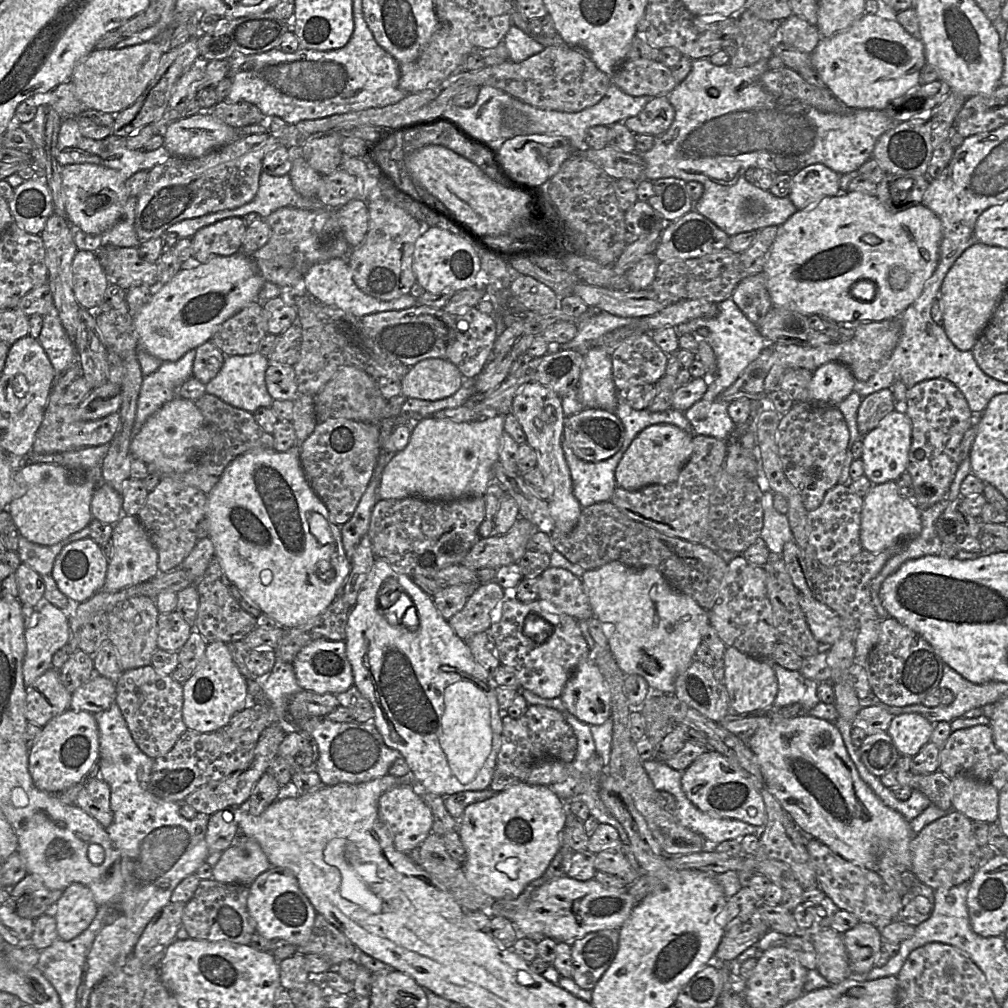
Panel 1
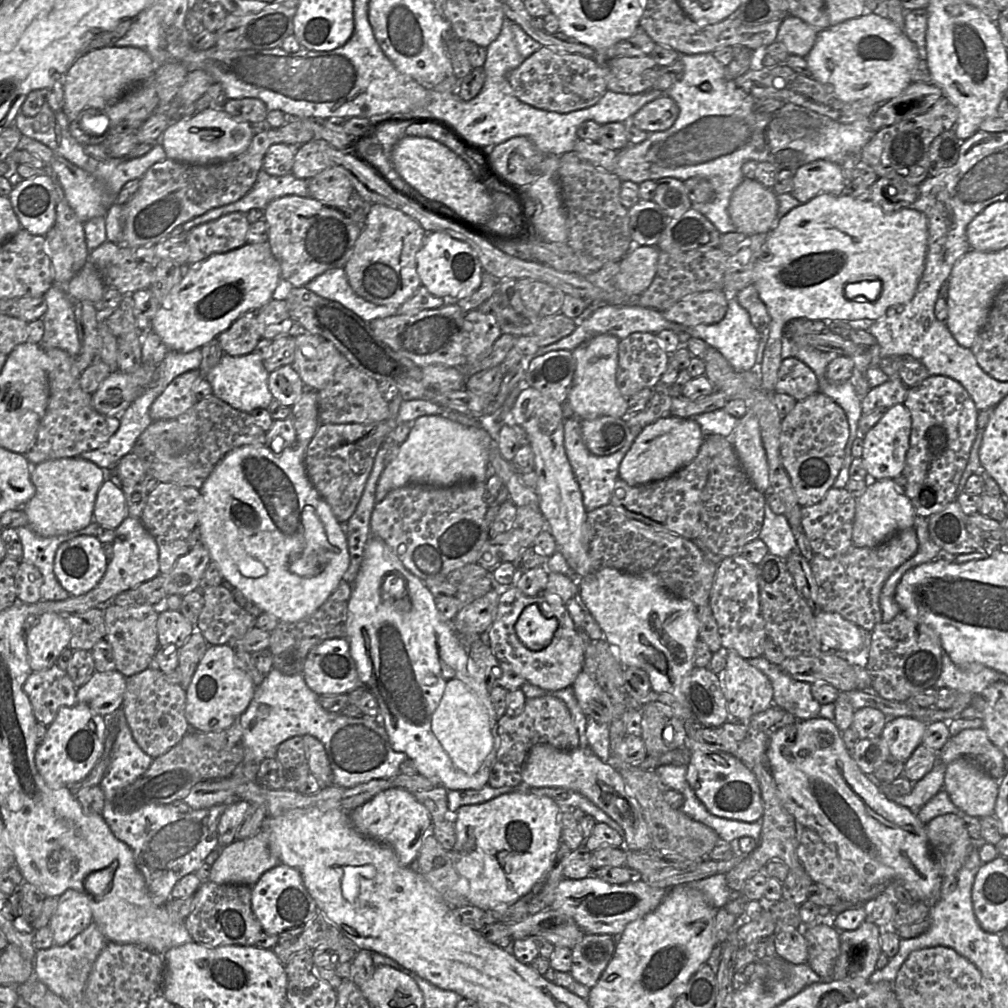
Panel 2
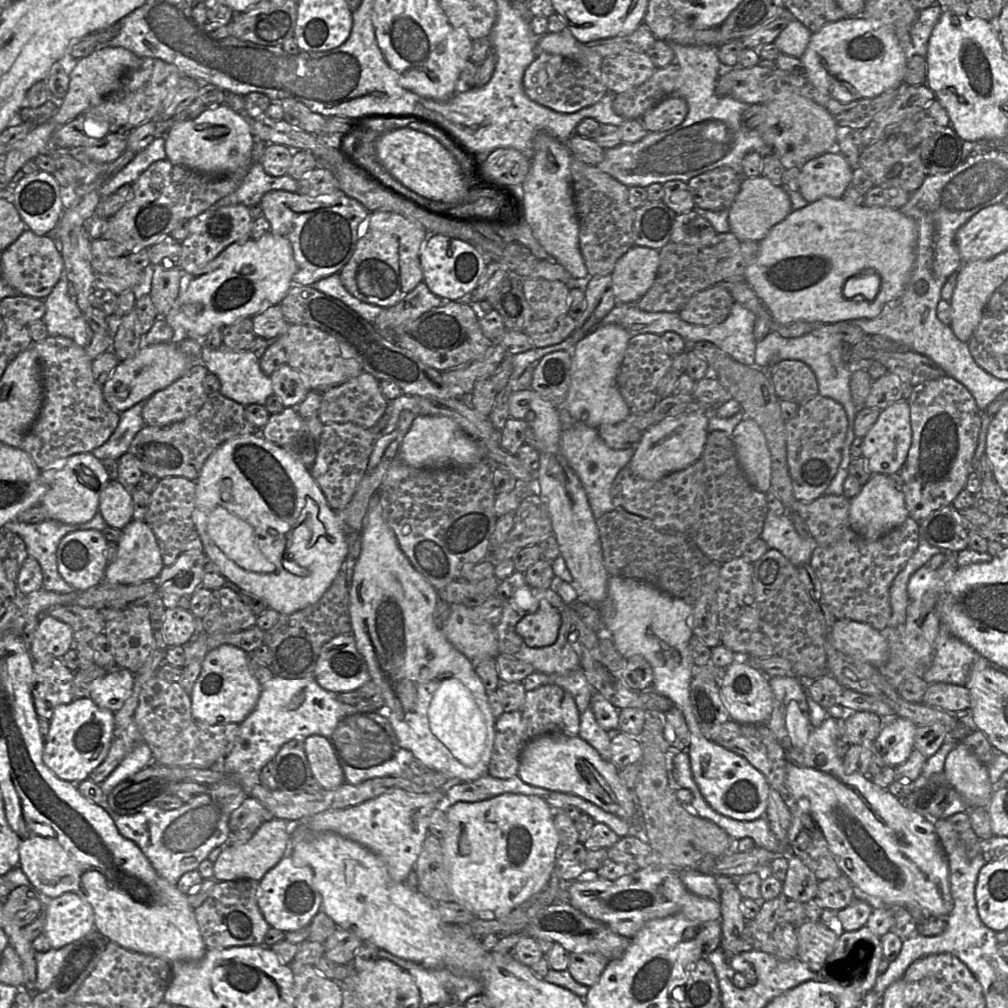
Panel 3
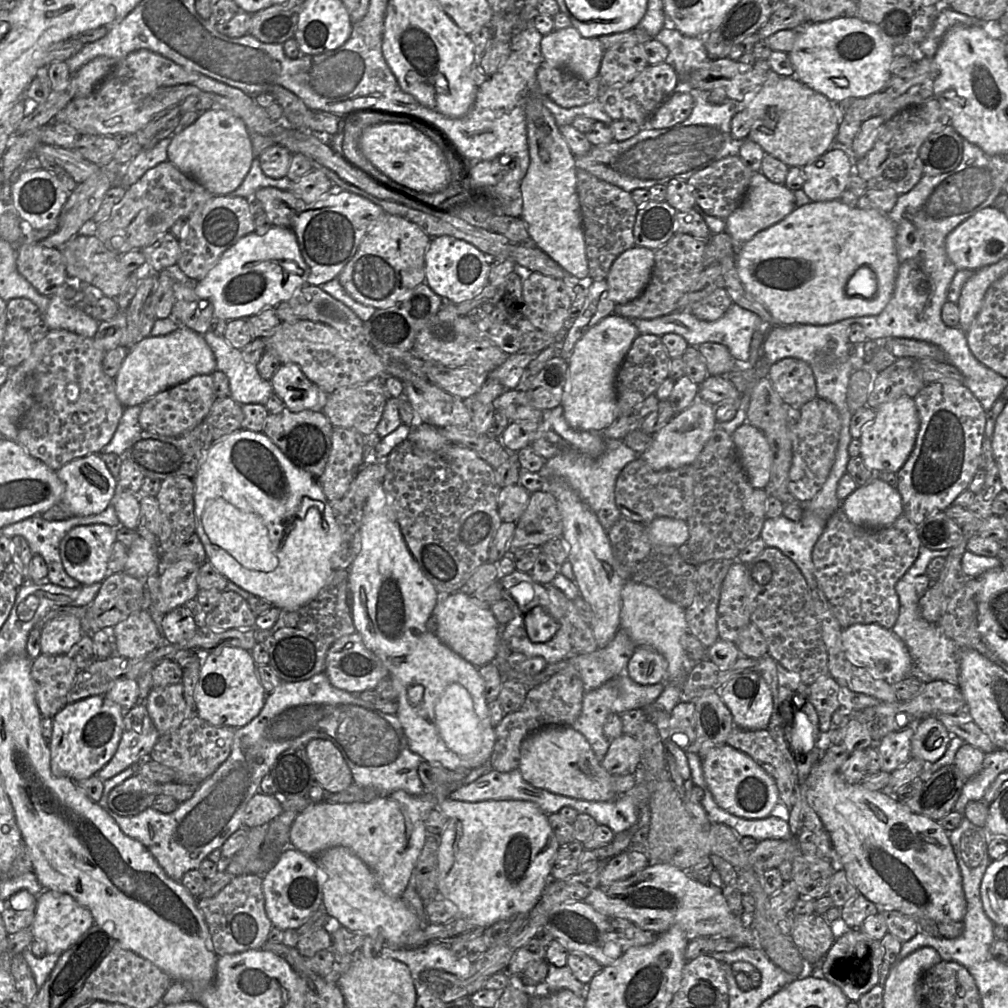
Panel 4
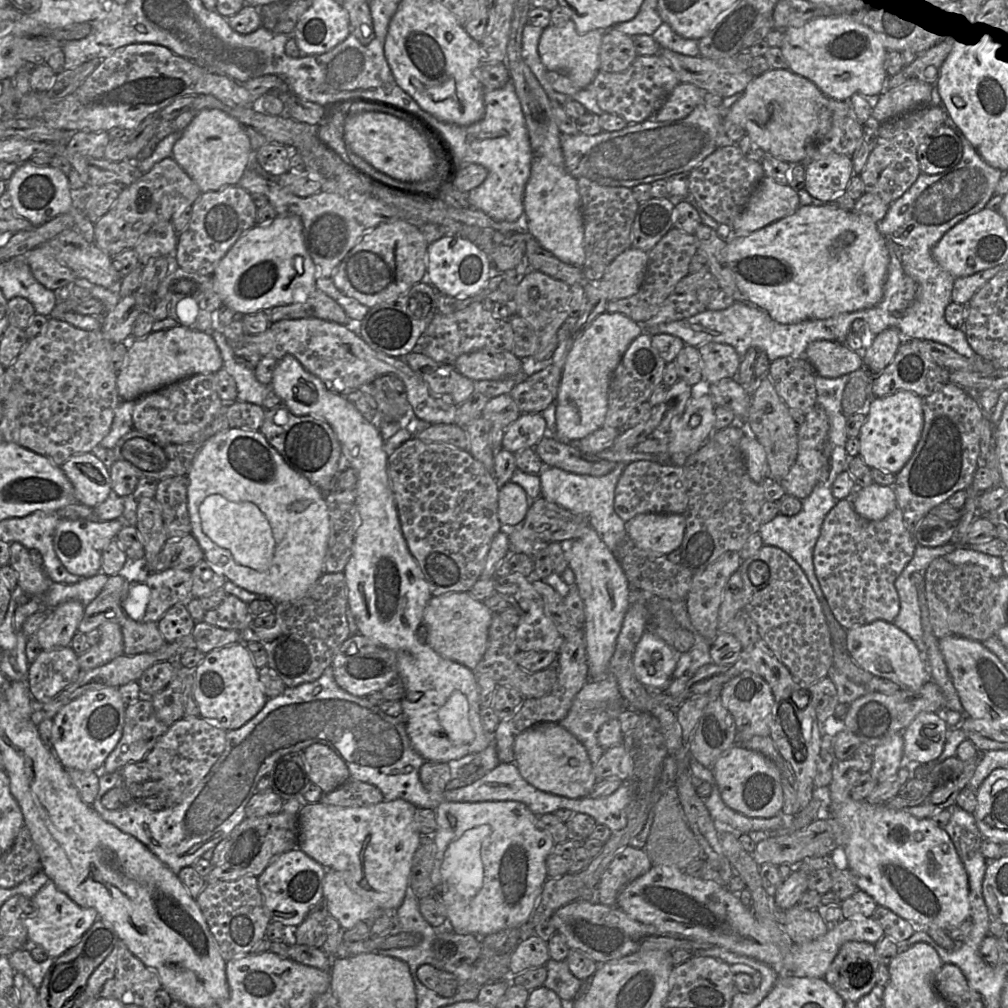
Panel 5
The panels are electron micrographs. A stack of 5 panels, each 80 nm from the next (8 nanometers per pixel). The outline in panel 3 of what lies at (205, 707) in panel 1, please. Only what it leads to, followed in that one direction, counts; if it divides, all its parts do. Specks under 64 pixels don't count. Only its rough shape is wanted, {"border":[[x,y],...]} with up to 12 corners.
{"border":[[209,650],[190,695],[193,720],[241,724],[262,686],[248,653]]}

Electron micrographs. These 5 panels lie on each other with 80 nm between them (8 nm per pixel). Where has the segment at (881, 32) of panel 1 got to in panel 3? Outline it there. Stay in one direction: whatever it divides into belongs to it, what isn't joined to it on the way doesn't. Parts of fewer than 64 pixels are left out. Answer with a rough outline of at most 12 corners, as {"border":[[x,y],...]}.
{"border":[[865,16],[827,23],[800,57],[841,103],[904,83],[892,27]]}

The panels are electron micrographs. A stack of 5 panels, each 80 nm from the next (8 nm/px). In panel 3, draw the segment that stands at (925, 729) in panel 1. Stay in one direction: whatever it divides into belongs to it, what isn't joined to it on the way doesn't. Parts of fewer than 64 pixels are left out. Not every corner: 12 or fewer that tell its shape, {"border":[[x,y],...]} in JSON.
{"border":[[903,717],[884,724],[874,744],[887,766],[914,749],[918,725]]}

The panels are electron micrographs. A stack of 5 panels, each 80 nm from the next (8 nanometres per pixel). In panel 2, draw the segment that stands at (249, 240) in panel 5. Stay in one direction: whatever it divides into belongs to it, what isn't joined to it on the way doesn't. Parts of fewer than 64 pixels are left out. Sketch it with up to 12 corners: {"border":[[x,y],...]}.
{"border":[[268,241],[194,263],[151,329],[189,352],[273,297]]}

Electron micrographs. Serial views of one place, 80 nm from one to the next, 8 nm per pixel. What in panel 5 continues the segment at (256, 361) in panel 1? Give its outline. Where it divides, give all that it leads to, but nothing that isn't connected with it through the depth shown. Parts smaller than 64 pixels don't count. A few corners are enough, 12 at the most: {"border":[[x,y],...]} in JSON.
{"border":[[212,330],[224,368],[235,380],[236,400],[264,405],[271,385],[236,361],[223,333]]}

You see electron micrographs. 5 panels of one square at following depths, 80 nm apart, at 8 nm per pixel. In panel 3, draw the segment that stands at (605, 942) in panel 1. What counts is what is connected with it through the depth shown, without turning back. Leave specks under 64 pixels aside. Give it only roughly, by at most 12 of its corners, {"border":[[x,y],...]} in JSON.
{"border":[[570,953],[568,971],[587,987],[609,961],[599,954]]}

